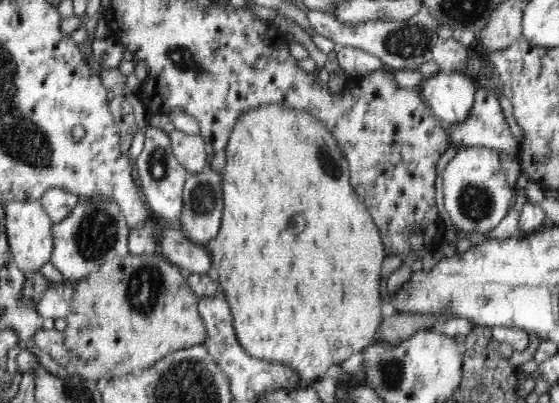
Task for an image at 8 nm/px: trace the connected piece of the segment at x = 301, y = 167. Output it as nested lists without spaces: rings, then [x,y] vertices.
[[[277,103],[246,109],[238,117],[230,133],[226,145],[226,165],[221,170],[221,180],[224,200],[221,229],[216,238],[211,239],[204,247],[211,255],[213,273],[218,280],[220,292],[229,303],[236,337],[248,355],[291,367],[299,375],[299,381],[302,381],[300,387],[309,387],[312,381],[326,375],[330,367],[340,365],[352,353],[362,352],[368,347],[376,337],[376,329],[380,327],[384,314],[388,313],[380,298],[380,267],[386,253],[378,227],[366,204],[358,197],[350,183],[348,160],[340,151],[334,136],[321,121],[303,109],[292,109]]]

